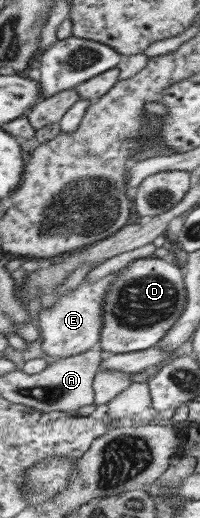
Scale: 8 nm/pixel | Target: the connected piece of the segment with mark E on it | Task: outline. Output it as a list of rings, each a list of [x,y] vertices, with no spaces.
[[[115,270],[96,282],[85,282],[83,279],[76,288],[61,294],[51,308],[40,308],[38,311],[38,324],[41,333],[40,347],[45,354],[55,358],[65,358],[89,350],[100,338],[102,325],[101,305],[105,289],[111,281],[119,275]]]

